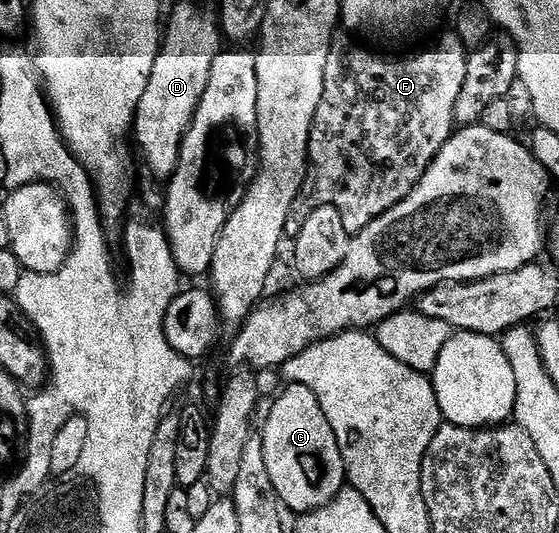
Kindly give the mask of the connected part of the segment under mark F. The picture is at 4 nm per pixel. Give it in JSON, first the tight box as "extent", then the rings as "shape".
{"extent":[290,31,468,235],"shape":[[[346,31],[335,32],[330,38],[328,63],[324,67],[324,95],[320,99],[320,107],[316,107],[316,119],[310,132],[306,184],[290,209],[290,227],[301,226],[312,211],[331,205],[340,211],[346,230],[352,235],[359,233],[413,191],[436,159],[440,147],[444,147],[450,134],[455,132],[456,99],[460,95],[460,87],[464,87],[468,56],[468,50],[457,32],[450,31],[447,37],[440,38],[435,49],[426,49],[403,61],[377,57],[354,45],[353,39]]]}

